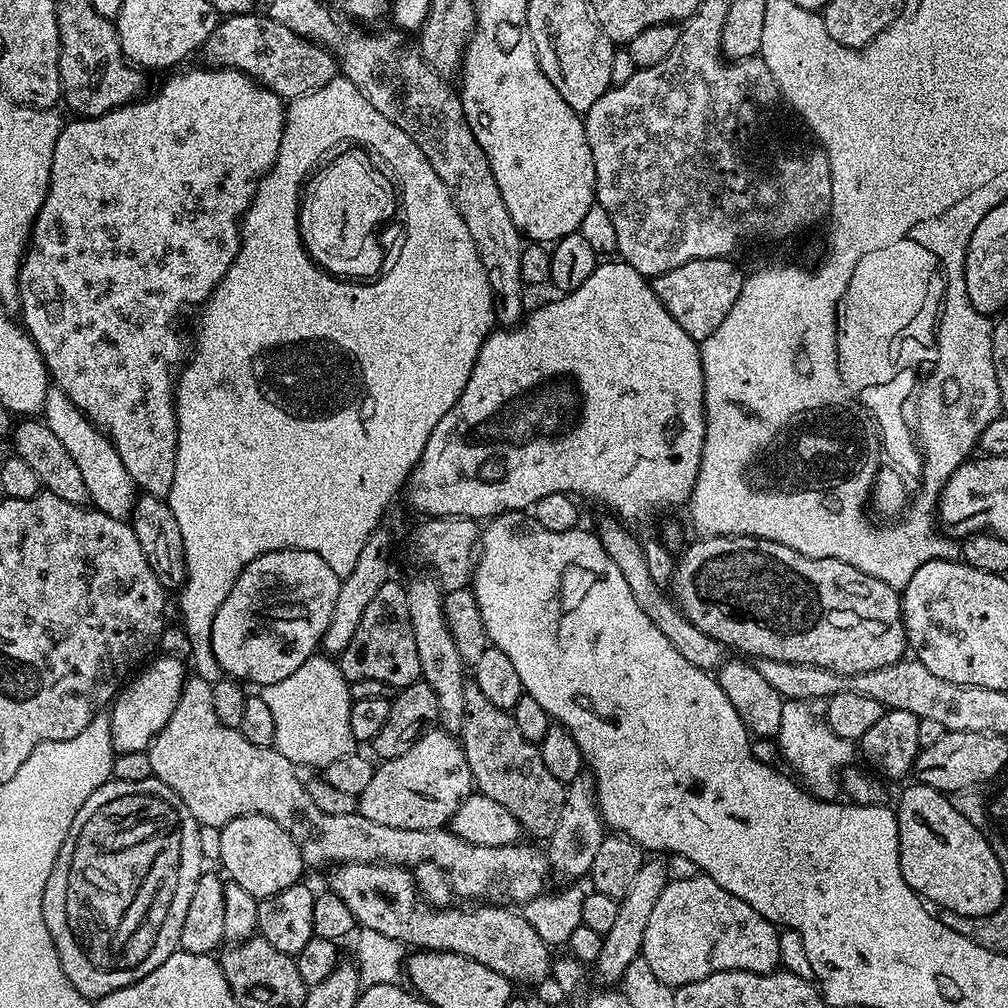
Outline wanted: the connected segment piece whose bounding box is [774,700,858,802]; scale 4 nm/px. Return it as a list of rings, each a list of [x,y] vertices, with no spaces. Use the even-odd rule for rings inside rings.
[[[784,700],[781,703],[780,713],[778,714],[778,730],[774,737],[774,743],[780,747],[780,752],[784,755],[785,762],[793,768],[791,771],[807,785],[812,795],[818,800],[832,802],[837,799],[837,776],[853,763],[851,762],[852,759],[857,759],[858,748],[853,741],[846,738],[838,738],[838,734],[830,731],[827,723],[821,717],[819,720],[812,713],[812,708],[813,705],[811,703],[802,700]]]

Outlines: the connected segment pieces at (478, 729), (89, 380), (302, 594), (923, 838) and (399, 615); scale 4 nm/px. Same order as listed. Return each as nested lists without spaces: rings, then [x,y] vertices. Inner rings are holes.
[[[475,682],[464,686],[464,713],[458,739],[464,745],[472,783],[479,795],[494,798],[494,802],[510,810],[527,835],[529,832],[541,838],[552,836],[554,826],[562,818],[566,786],[546,770],[539,747],[522,738],[511,711],[494,706]]]
[[[203,67],[188,68],[185,72],[173,71],[169,75],[173,76],[153,96],[145,95],[101,116],[72,118],[69,124],[67,121],[61,127],[58,142],[54,142],[48,193],[32,222],[24,261],[20,263],[18,274],[19,319],[24,331],[38,346],[44,365],[48,367],[51,383],[66,393],[72,405],[106,433],[116,448],[118,458],[122,458],[126,466],[126,474],[130,474],[137,489],[149,496],[165,498],[174,486],[178,446],[172,364],[180,366],[186,360],[184,340],[176,329],[176,319],[183,308],[188,308],[191,304],[203,305],[216,289],[216,284],[222,282],[226,270],[235,262],[240,249],[240,222],[244,219],[244,211],[252,205],[254,190],[260,185],[261,178],[272,169],[278,158],[286,111],[285,101],[280,95],[246,74],[233,68]]]
[[[283,548],[282,550],[274,550],[254,558],[254,562],[250,562],[242,570],[242,574],[238,574],[230,594],[226,594],[222,606],[218,606],[218,614],[214,614],[214,622],[212,623],[212,653],[214,658],[218,658],[218,666],[221,673],[225,677],[247,682],[249,685],[251,685],[250,683],[256,684],[255,686],[282,682],[282,678],[287,678],[290,674],[294,674],[294,670],[298,670],[298,666],[302,666],[302,662],[306,662],[320,648],[320,639],[326,634],[326,626],[330,626],[330,614],[334,614],[334,601],[338,599],[340,582],[341,577],[336,576],[334,570],[330,570],[330,566],[326,566],[326,562],[322,562],[322,558],[318,558],[318,554],[310,554],[306,550]]]
[[[912,782],[901,794],[900,801],[894,804],[894,811],[898,822],[900,869],[902,878],[906,878],[906,886],[914,889],[917,896],[929,905],[954,914],[989,916],[1000,908],[1000,903],[1006,898],[1006,878],[1002,874],[1002,866],[995,857],[985,833],[975,829],[962,814],[958,814],[945,793],[934,790],[928,784]]]
[[[389,578],[374,594],[374,602],[366,606],[364,617],[356,636],[338,657],[342,674],[349,682],[354,680],[373,680],[387,684],[389,689],[409,688],[421,679],[418,666],[418,646],[414,646],[414,634],[408,621],[406,606],[406,587],[403,583],[395,584]]]

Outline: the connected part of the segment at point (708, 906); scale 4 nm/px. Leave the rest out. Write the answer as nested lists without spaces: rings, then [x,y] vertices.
[[[699,874],[685,880],[669,879],[662,894],[658,894],[658,902],[654,902],[654,910],[650,910],[650,918],[646,921],[642,958],[650,962],[650,970],[654,970],[654,974],[658,974],[658,978],[662,978],[664,984],[679,986],[706,979],[715,972],[732,969],[758,973],[775,972],[780,964],[779,941],[780,932],[777,925],[770,923],[762,914],[758,914],[754,906],[742,902],[742,898],[722,890],[718,882]]]

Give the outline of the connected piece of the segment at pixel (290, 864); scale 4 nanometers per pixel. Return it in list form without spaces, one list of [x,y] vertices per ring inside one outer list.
[[[239,816],[226,822],[219,829],[220,864],[228,871],[227,879],[246,890],[247,894],[259,902],[278,894],[278,890],[286,890],[297,883],[306,871],[306,865],[294,838],[265,816]]]

